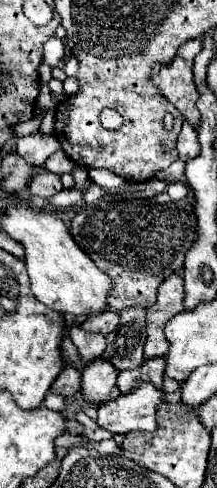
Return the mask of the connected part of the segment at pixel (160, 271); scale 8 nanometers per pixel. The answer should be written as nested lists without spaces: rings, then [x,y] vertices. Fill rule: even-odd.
[[[167,192],[153,198],[105,196],[97,204],[87,206],[85,210],[75,214],[71,222],[71,236],[81,246],[81,250],[113,280],[113,288],[107,296],[107,304],[111,308],[123,310],[135,304],[143,304],[149,308],[157,298],[159,284],[183,266],[183,256],[191,246],[191,240],[195,240],[195,214],[191,212],[189,200],[173,202]]]

